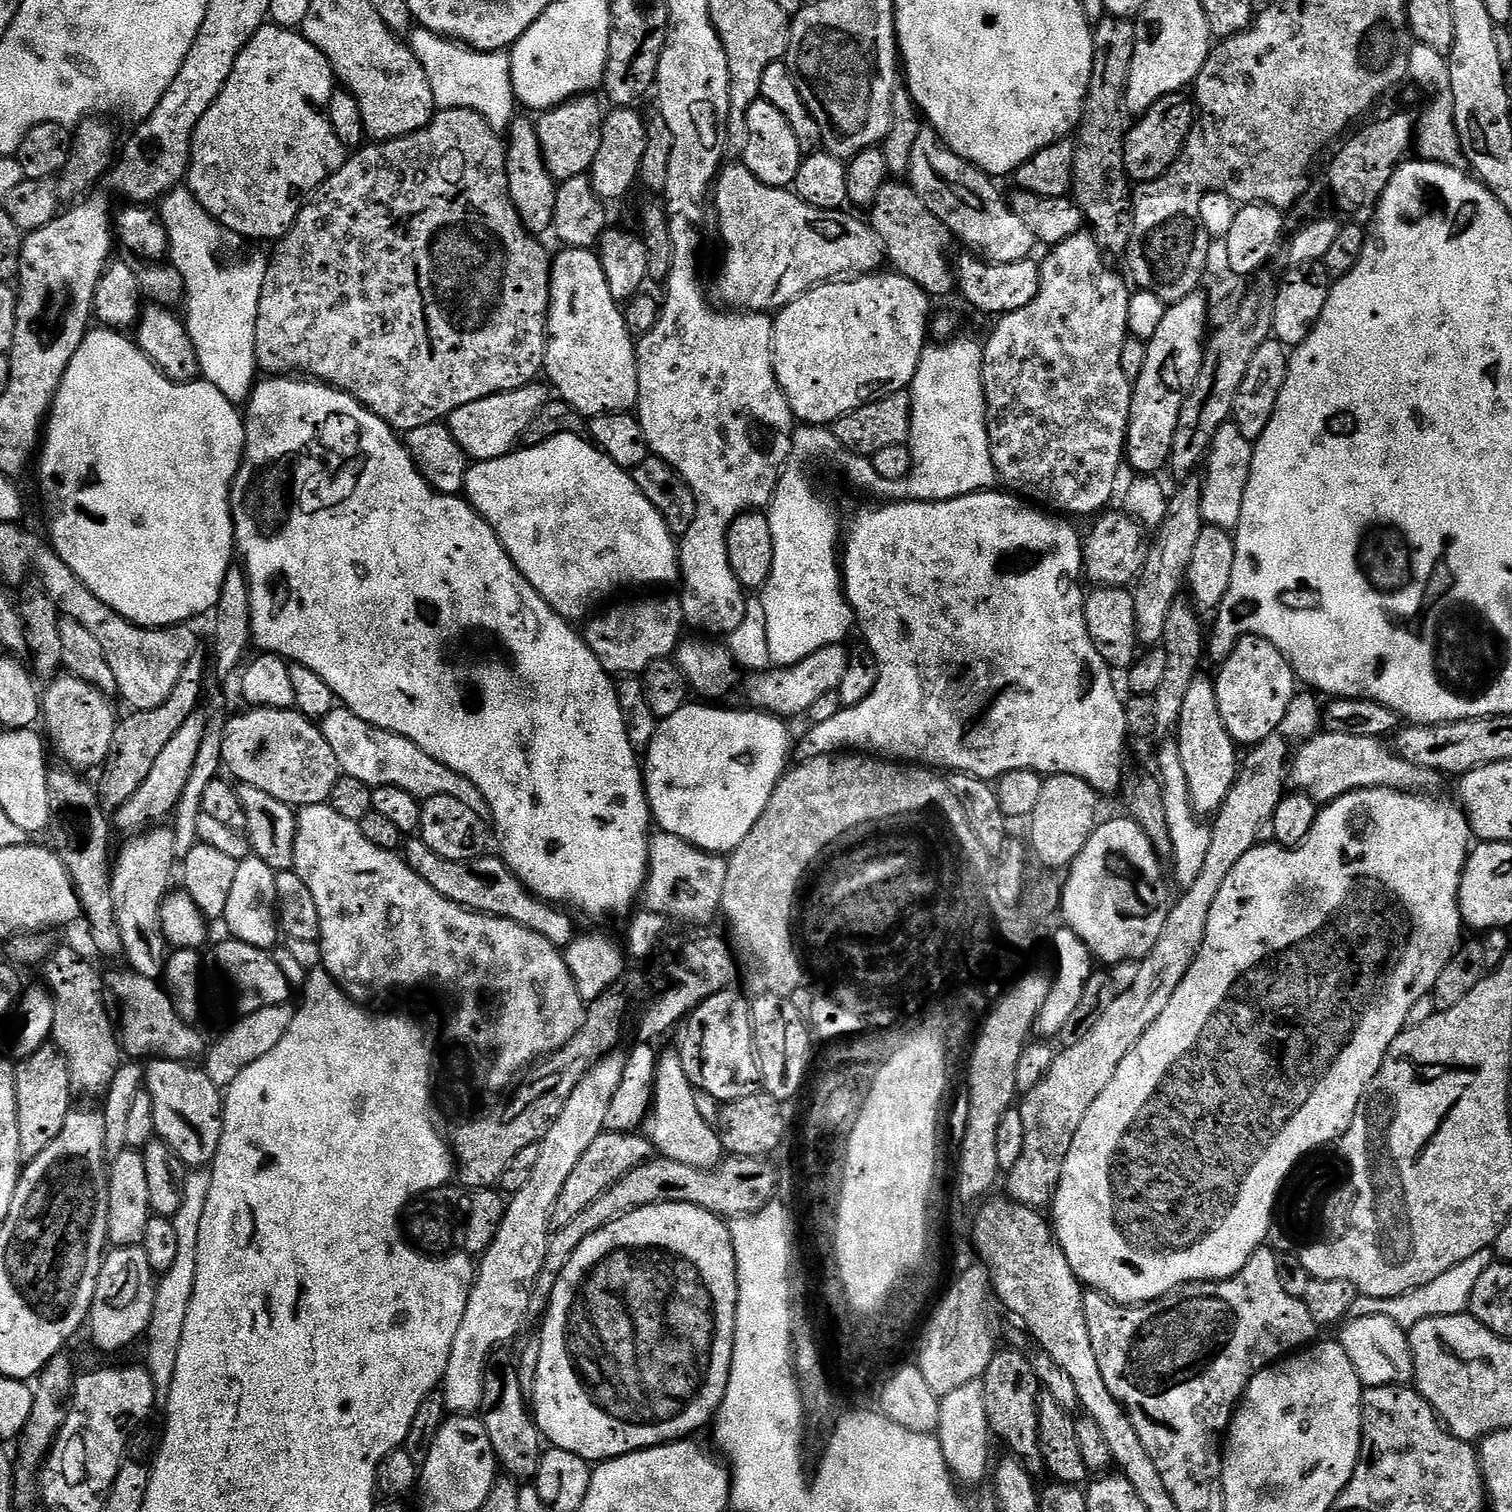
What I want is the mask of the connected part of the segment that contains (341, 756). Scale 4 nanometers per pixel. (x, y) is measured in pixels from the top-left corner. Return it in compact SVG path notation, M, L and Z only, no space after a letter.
M337 706L330 714L326 714L322 731L326 742L330 742L330 750L334 750L334 758L338 758L338 766L343 775L358 778L358 782L366 782L373 788L398 786L422 802L436 796L454 797L458 802L469 806L479 817L489 817L489 804L474 782L450 770L442 762L430 758L430 754L396 732L382 730L358 718L343 706Z

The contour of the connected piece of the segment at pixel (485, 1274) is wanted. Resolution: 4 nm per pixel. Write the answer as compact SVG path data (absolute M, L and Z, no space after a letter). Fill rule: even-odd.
M613 1050L603 1053L596 1063L574 1086L574 1094L566 1098L566 1106L562 1106L562 1114L550 1126L550 1130L544 1135L535 1149L536 1161L532 1164L532 1173L528 1181L513 1194L512 1200L507 1201L502 1218L502 1226L494 1238L494 1242L487 1248L478 1260L478 1275L476 1283L472 1286L472 1293L466 1302L466 1314L462 1314L462 1326L458 1326L458 1334L454 1334L454 1346L450 1346L450 1362L446 1362L446 1374L442 1381L444 1393L444 1407L449 1413L472 1414L477 1411L482 1402L484 1393L484 1375L488 1373L488 1362L493 1352L503 1349L520 1332L524 1320L529 1319L528 1307L532 1292L536 1289L536 1280L540 1276L542 1266L546 1262L548 1253L548 1241L553 1231L552 1215L554 1214L554 1202L558 1202L558 1194L562 1194L562 1186L566 1186L566 1178L570 1178L574 1166L578 1166L578 1158L586 1154L586 1149L593 1144L598 1134L605 1132L604 1123L606 1114L609 1113L610 1102L622 1083L623 1070L626 1068L625 1053Z

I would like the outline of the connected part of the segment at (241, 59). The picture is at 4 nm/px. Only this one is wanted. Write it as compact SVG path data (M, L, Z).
M265 23L238 54L222 94L192 135L188 191L237 237L280 241L309 197L346 159L325 111L333 91L328 59L299 31Z

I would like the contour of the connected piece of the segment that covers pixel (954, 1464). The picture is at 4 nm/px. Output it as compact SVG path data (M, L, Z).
M980 1380L966 1382L966 1386L958 1386L958 1390L950 1390L950 1394L946 1394L941 1399L938 1439L948 1462L948 1468L961 1485L980 1484L987 1472L989 1475L988 1455L992 1452L994 1437L992 1429L988 1427L986 1394Z

